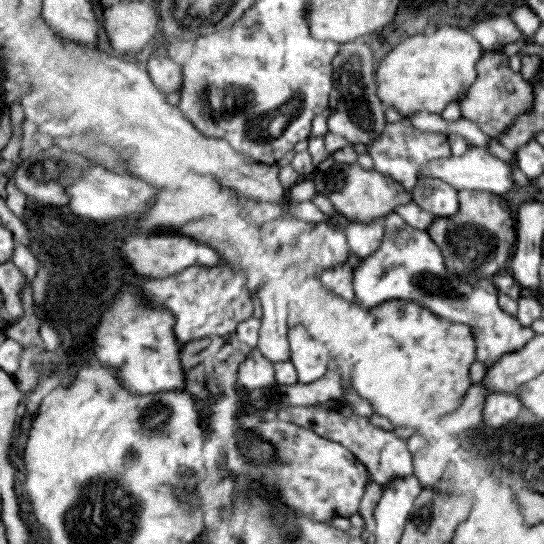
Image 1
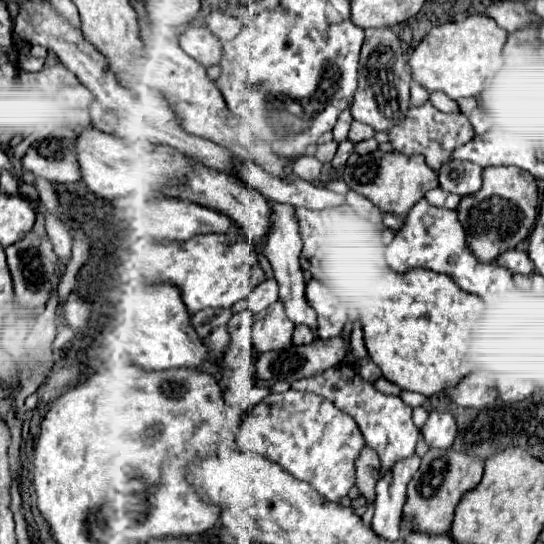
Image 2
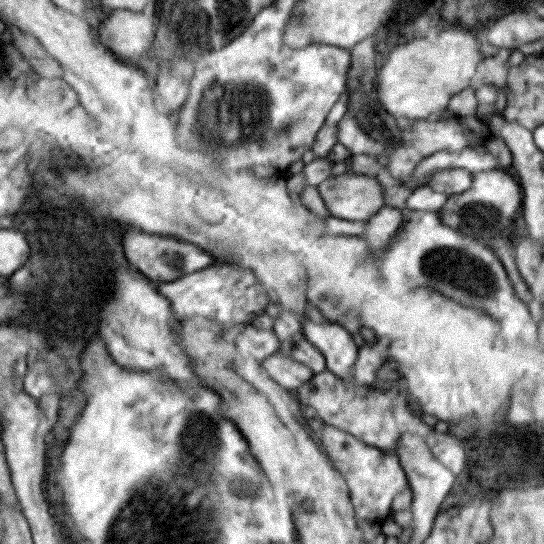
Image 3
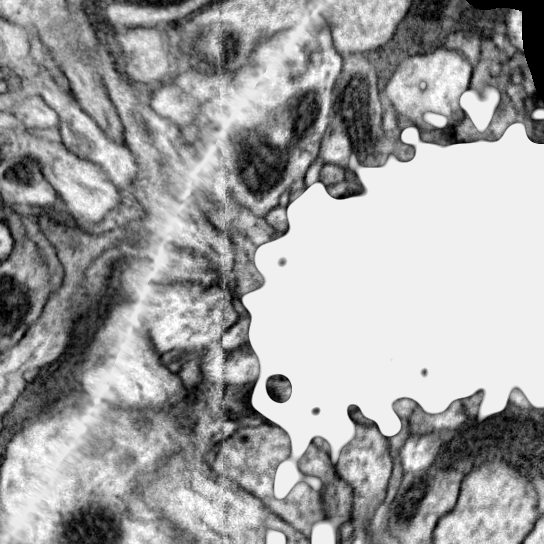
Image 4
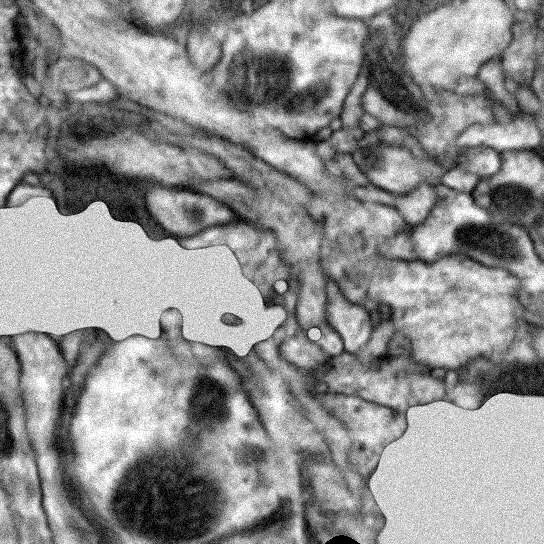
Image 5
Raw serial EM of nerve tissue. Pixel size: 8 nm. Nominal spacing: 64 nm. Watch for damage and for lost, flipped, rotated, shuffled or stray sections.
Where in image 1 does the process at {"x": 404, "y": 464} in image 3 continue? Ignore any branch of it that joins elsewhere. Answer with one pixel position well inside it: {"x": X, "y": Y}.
{"x": 392, "y": 514}

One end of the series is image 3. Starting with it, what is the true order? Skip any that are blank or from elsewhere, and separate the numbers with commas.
3, 5, 1, 2, 4

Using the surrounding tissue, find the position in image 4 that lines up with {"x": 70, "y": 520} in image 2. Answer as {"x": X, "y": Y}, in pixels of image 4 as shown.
{"x": 42, "y": 522}

